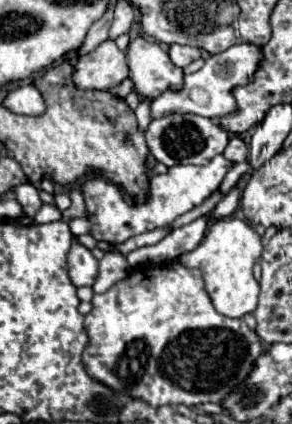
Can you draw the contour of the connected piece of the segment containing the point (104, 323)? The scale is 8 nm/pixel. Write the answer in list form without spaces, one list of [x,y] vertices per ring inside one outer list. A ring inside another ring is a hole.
[[[177,259],[171,261],[171,263],[165,263],[165,265],[147,265],[147,267],[141,267],[141,269],[135,269],[127,279],[115,283],[107,293],[103,295],[93,295],[91,299],[91,305],[93,309],[85,315],[85,333],[89,337],[89,343],[83,351],[83,365],[85,365],[85,371],[87,375],[97,381],[97,383],[103,383],[107,385],[109,389],[117,391],[117,393],[127,393],[129,397],[133,399],[141,399],[145,401],[147,405],[151,407],[161,407],[161,405],[187,405],[187,407],[193,407],[193,405],[203,405],[207,401],[211,403],[221,403],[239,383],[247,381],[249,373],[253,371],[255,367],[255,361],[257,357],[265,351],[263,349],[263,343],[261,339],[257,337],[255,331],[251,331],[249,335],[249,327],[243,323],[243,319],[231,319],[231,317],[225,317],[221,313],[215,311],[213,303],[211,303],[211,297],[209,293],[205,291],[205,281],[203,281],[203,273],[199,269],[189,269],[185,265],[181,265]]]

